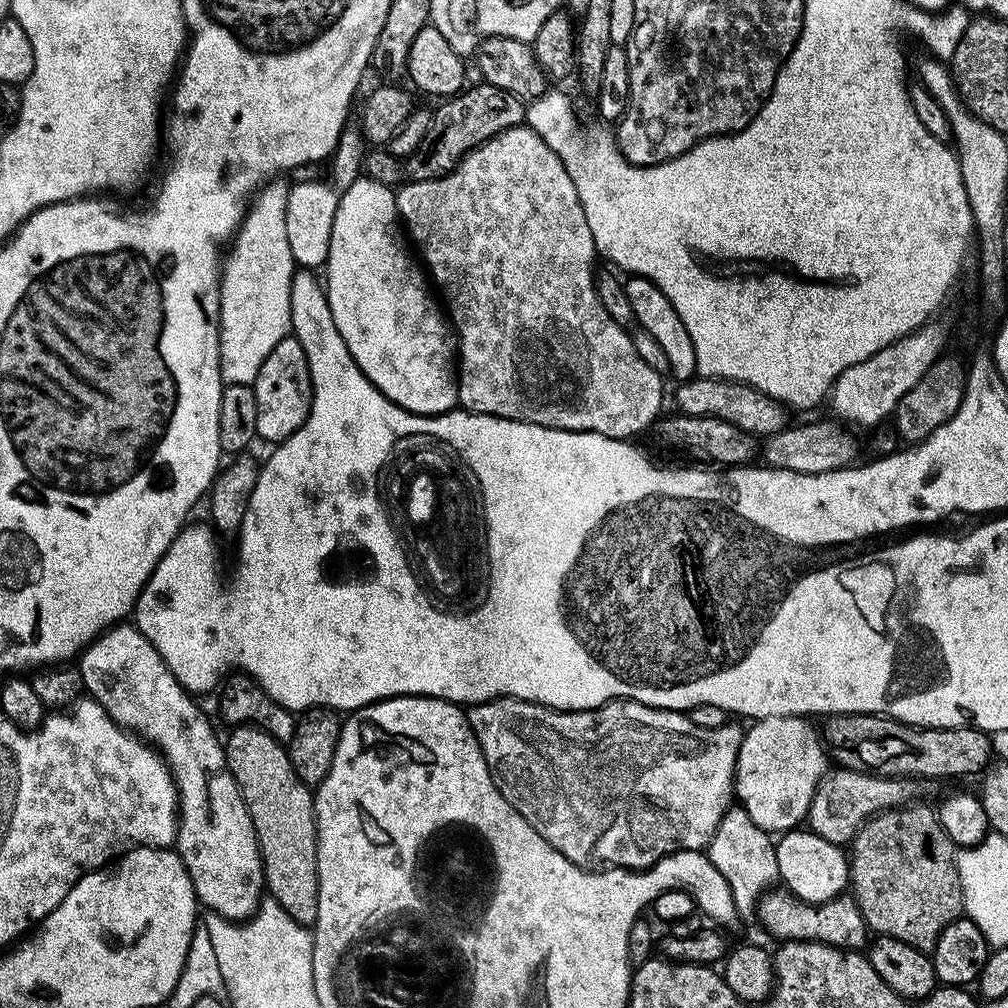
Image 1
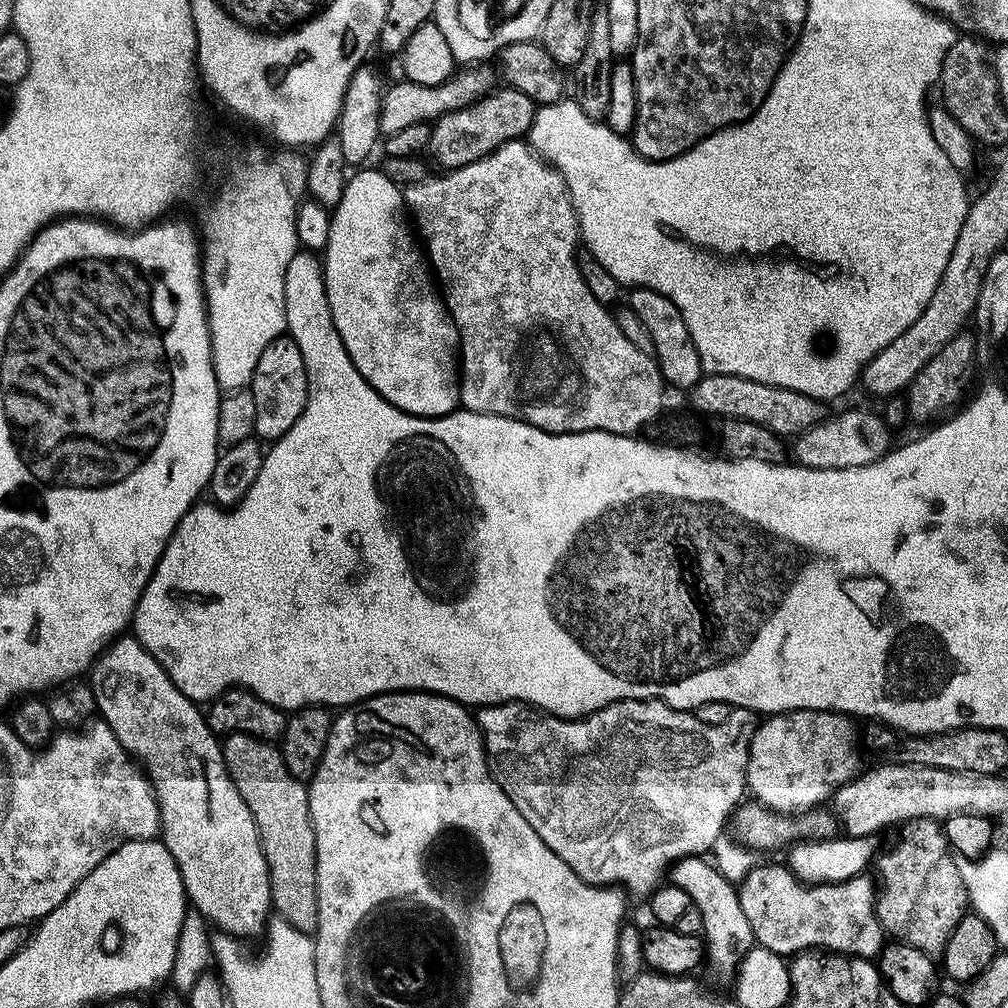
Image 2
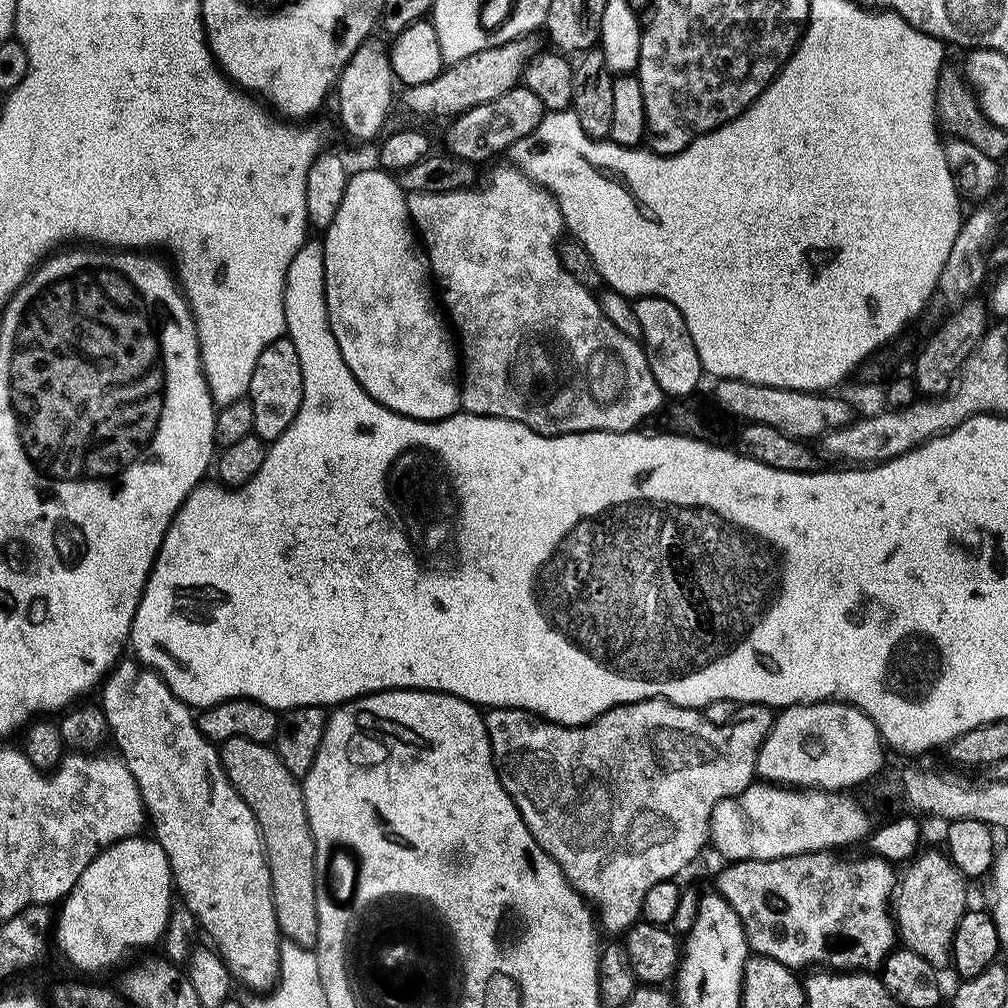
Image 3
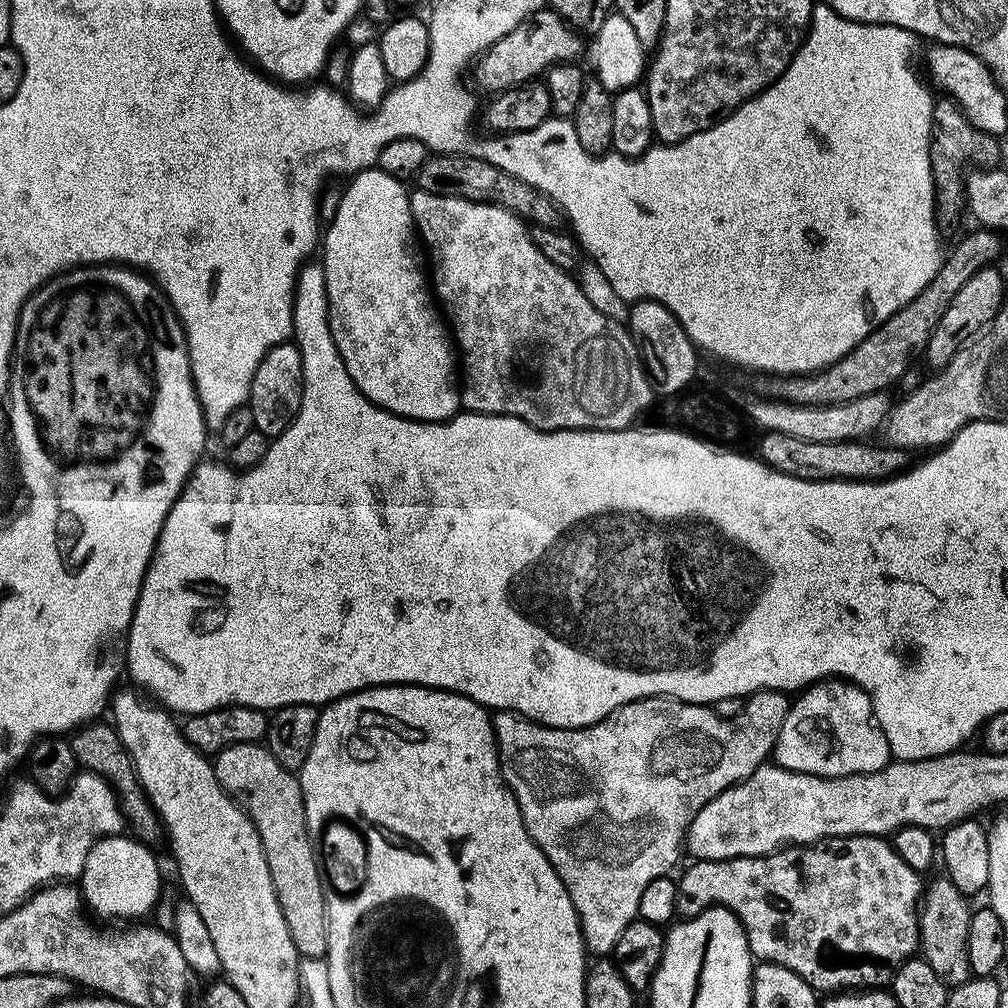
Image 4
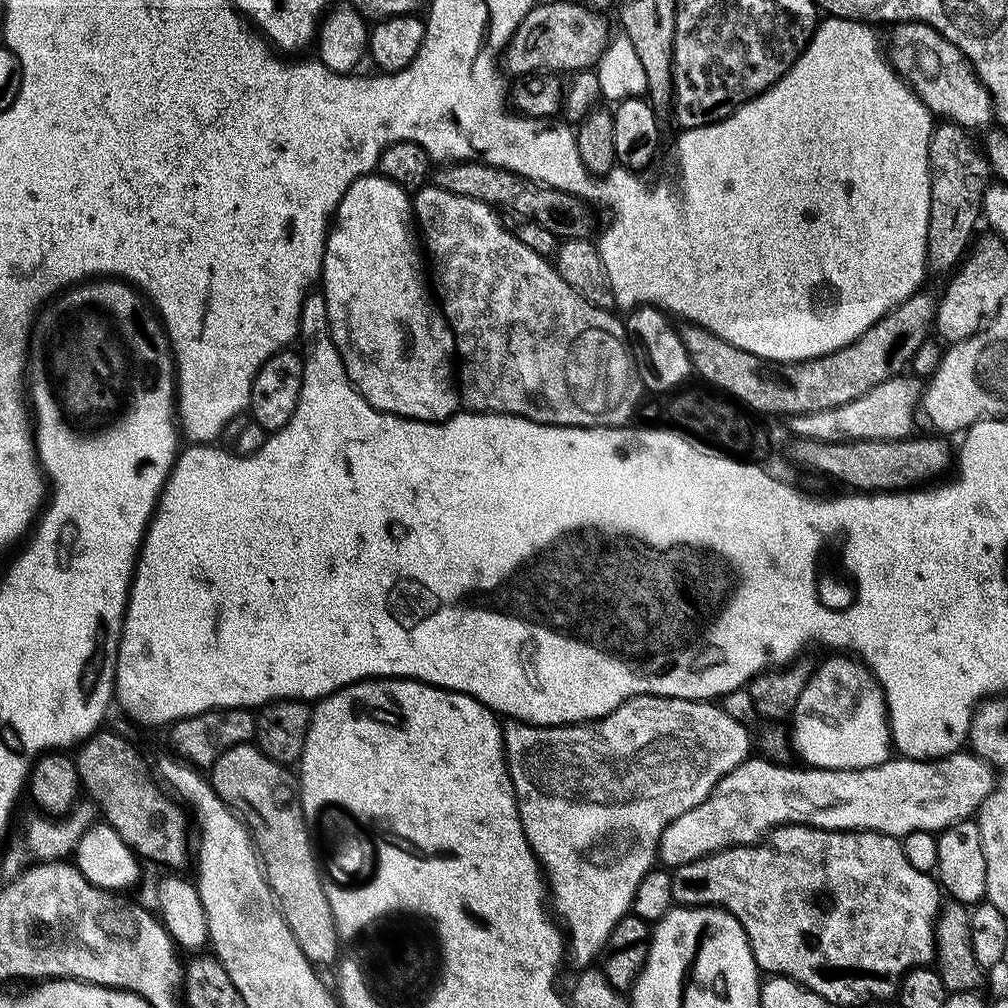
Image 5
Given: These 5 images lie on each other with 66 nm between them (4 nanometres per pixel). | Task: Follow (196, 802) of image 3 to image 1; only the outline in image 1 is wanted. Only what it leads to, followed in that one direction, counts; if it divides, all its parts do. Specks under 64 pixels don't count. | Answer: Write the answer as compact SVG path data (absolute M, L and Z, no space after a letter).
M121 622L96 637L78 657L84 692L99 702L110 718L125 730L139 734L155 746L164 763L172 771L178 793L178 827L174 850L182 858L196 891L197 901L208 912L217 912L227 920L243 922L260 907L266 892L264 863L256 845L254 822L246 810L246 802L228 769L221 737L216 737L210 721L195 704L193 697L170 674L162 654L131 623Z

